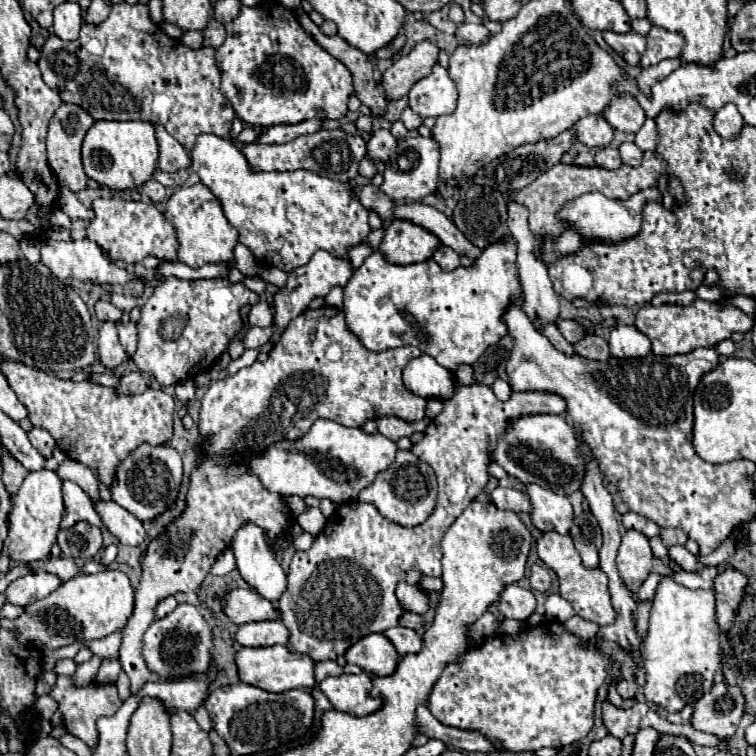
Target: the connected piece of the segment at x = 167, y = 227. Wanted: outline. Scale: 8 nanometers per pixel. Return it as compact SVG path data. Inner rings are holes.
M97 198L93 202L95 220L89 222L87 234L91 242L99 242L107 254L111 254L113 262L139 264L147 256L155 256L159 260L175 262L179 252L179 242L175 242L175 228L167 222L165 214L155 208L153 202L131 202L113 198Z

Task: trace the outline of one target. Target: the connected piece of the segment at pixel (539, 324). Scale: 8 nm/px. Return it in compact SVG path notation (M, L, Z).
M509 200L507 202L507 224L509 224L509 234L517 240L517 268L519 268L519 278L521 278L521 286L523 286L523 312L531 318L531 322L535 324L537 330L541 330L543 326L547 326L547 322L557 322L559 318L559 296L555 294L549 274L547 274L547 266L541 264L535 258L535 248L537 248L537 238L535 234L531 234L529 224L527 224L527 208L519 206L519 202Z

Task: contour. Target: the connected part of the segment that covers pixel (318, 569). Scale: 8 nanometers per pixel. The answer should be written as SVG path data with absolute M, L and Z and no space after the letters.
M473 384L473 386L459 386L455 396L445 402L443 412L431 420L431 424L425 430L425 436L421 442L413 444L411 452L419 456L423 462L427 462L437 476L439 482L439 498L433 514L419 526L405 528L399 526L379 514L379 510L373 504L365 504L359 500L343 502L339 508L335 508L333 516L327 520L327 526L323 532L315 538L313 546L305 552L295 552L293 562L289 566L287 574L287 590L277 602L277 608L281 612L281 622L289 630L287 648L297 654L307 654L311 660L335 660L339 654L345 654L345 650L355 644L359 638L371 634L371 632L383 632L387 628L397 626L399 616L405 612L395 596L397 582L405 580L409 584L417 584L421 574L427 576L439 576L441 574L441 538L447 532L447 528L457 520L457 516L467 508L471 500L485 488L489 474L487 466L491 462L489 452L495 448L499 436L507 430L507 424L517 416L527 414L563 414L567 410L567 402L559 398L559 394L547 394L547 392L513 392L509 400L501 402L493 394L489 386Z

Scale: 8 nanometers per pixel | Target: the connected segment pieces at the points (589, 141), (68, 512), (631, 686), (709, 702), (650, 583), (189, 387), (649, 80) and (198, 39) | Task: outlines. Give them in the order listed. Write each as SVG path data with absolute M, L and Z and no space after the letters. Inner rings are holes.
M585 116L575 122L571 130L575 130L575 138L589 148L603 148L613 138L613 128L603 116Z
M63 480L63 500L65 500L65 514L61 520L61 528L71 528L75 522L87 520L89 524L95 524L102 531L106 530L101 518L91 506L91 498L75 482Z
M619 680L617 682L617 692L621 694L623 700L635 700L637 698L637 680Z
M717 682L703 698L697 700L691 724L695 730L715 734L717 738L731 738L745 714L745 698L739 686Z
M649 574L647 580L641 584L641 588L637 590L637 600L643 600L643 602L653 600L653 596L655 596L655 588L657 588L659 580L661 580L661 574Z
M183 380L183 382L179 382L179 384L175 386L175 396L177 396L177 400L181 400L183 404L187 404L189 400L193 400L193 398L195 398L195 384L193 384L193 380Z
M671 58L671 60L663 60L663 62L655 64L655 66L647 66L647 68L641 70L641 74L639 74L639 78L637 78L637 84L639 84L639 88L641 88L645 94L649 94L649 88L651 88L655 82L667 78L667 76L669 76L673 70L677 70L679 66L681 66L681 58Z
M189 30L183 34L181 42L187 46L187 48L201 48L203 46L203 32L201 30Z

